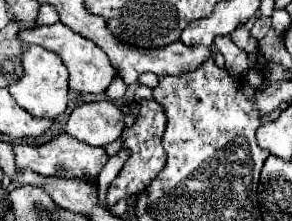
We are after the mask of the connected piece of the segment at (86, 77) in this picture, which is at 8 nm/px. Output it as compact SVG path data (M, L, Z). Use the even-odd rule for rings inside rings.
M56 23L50 27L36 27L30 31L20 31L20 39L24 43L34 43L34 45L40 45L44 49L58 53L70 71L70 89L72 91L104 93L110 87L112 79L118 77L118 71L114 71L114 67L110 65L110 59L106 59L106 53L102 49L98 49L96 43L70 31L70 27L66 27L64 23Z

